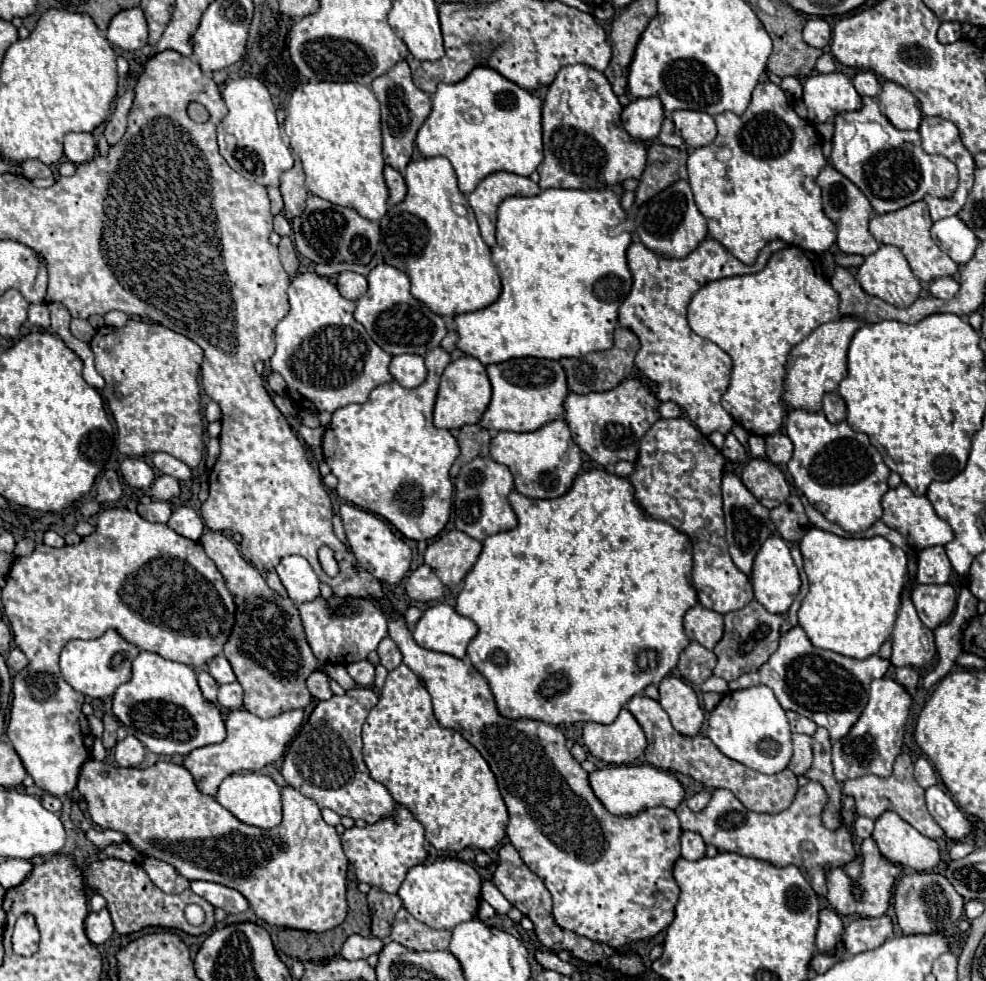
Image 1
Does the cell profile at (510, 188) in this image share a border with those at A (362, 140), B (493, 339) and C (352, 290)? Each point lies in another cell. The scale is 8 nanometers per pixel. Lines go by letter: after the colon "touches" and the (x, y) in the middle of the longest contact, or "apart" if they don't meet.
A: apart
B: touches (499, 205)
C: apart

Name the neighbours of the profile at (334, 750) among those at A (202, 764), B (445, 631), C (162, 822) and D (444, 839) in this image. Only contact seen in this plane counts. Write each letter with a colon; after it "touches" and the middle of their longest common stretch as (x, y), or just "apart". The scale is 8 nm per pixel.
A: touches (294, 736)
B: apart
C: touches (305, 796)
D: touches (362, 754)

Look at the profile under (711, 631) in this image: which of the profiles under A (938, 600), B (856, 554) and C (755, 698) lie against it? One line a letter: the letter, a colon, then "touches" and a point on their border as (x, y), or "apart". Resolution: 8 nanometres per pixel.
A: apart
B: apart
C: apart

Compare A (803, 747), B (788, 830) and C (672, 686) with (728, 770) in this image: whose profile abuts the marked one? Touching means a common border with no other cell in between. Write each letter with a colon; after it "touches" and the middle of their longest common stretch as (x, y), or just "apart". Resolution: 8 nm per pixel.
A: touches (791, 771)
B: touches (749, 808)
C: touches (672, 724)

